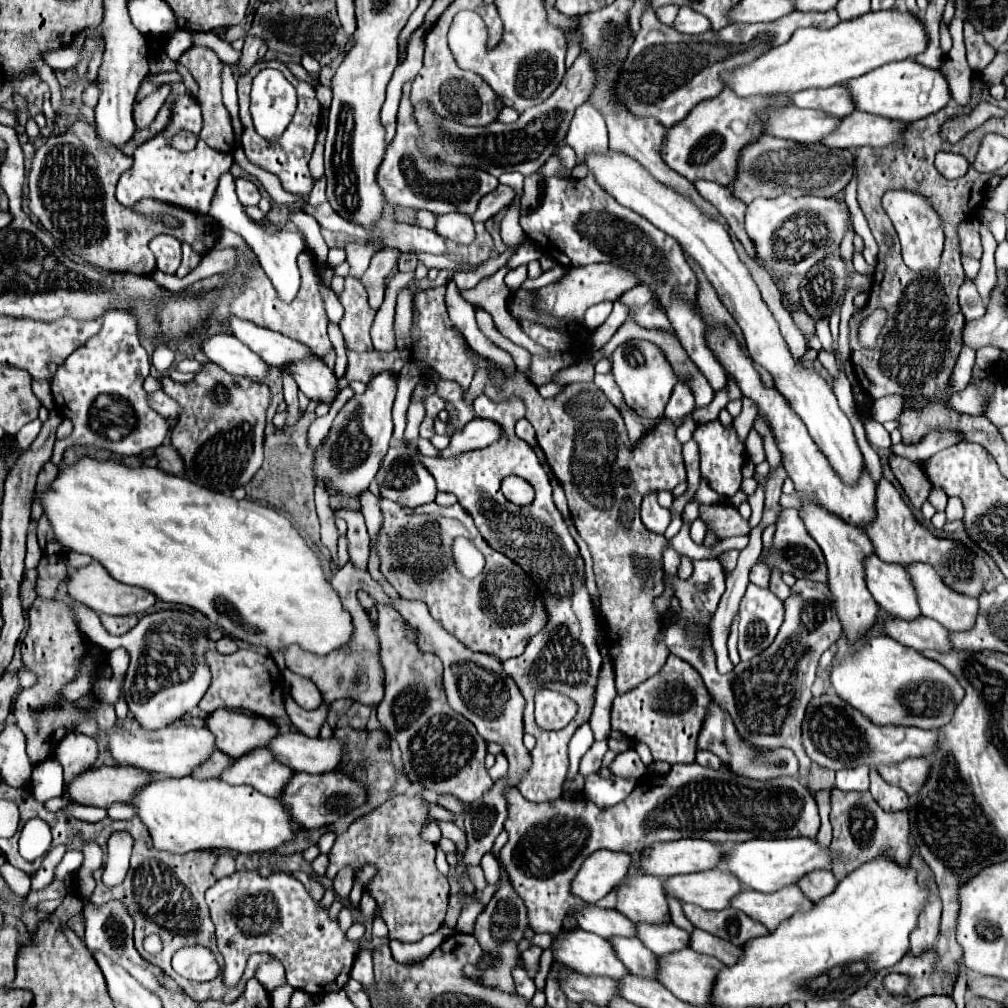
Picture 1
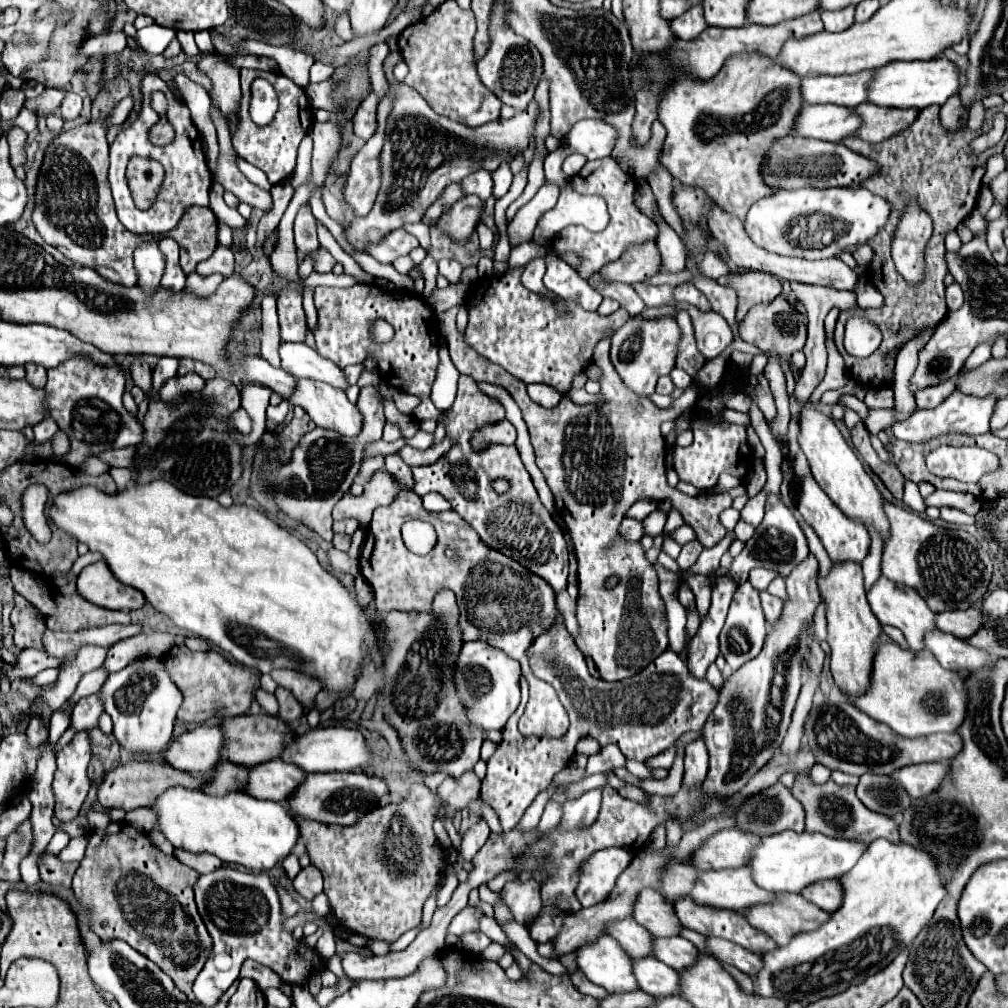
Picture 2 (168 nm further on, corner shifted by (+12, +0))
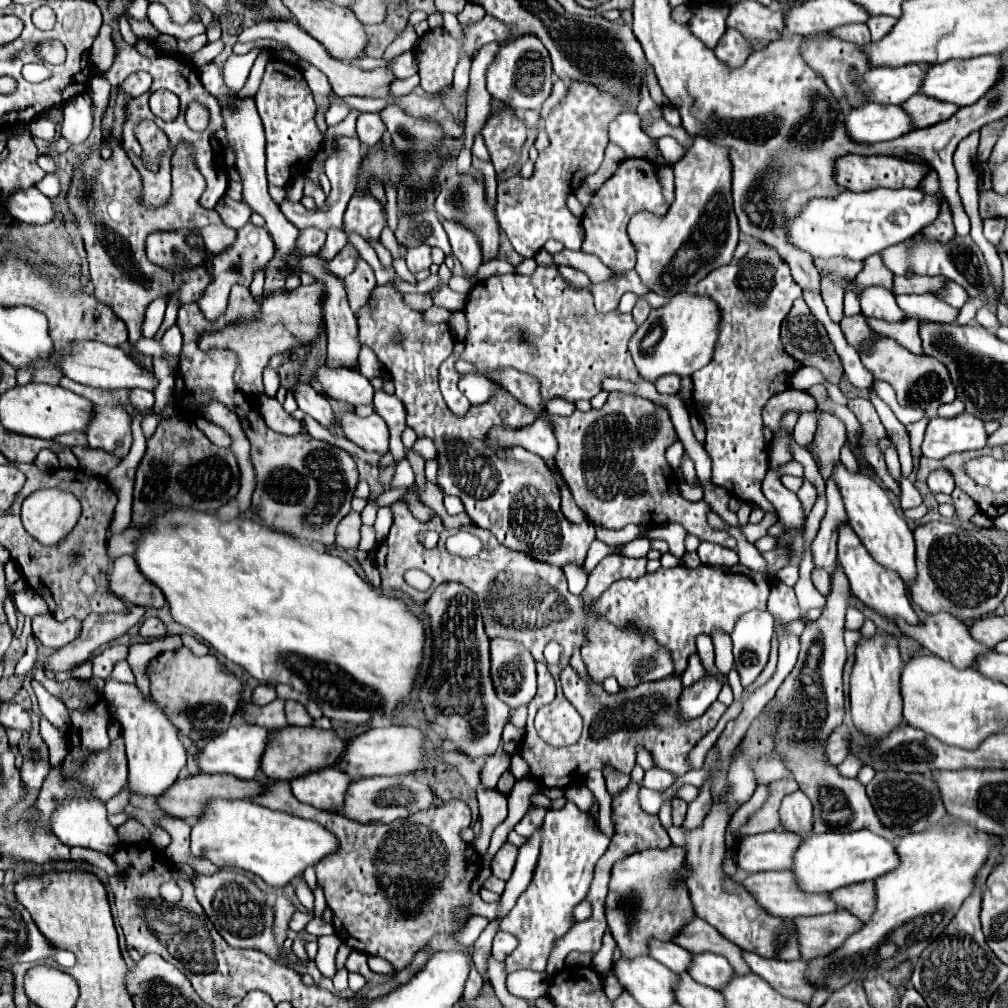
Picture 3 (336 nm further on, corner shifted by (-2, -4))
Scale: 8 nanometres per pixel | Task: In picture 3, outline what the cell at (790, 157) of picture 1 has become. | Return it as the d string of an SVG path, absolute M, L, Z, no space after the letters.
M848 153L834 161L836 183L850 191L868 191L868 189L876 189L876 187L888 187L888 189L910 187L910 189L914 189L920 185L922 175L924 175L924 167L916 167L916 163L904 163L904 159L896 159L896 157L888 157L888 155L866 157L866 155Z

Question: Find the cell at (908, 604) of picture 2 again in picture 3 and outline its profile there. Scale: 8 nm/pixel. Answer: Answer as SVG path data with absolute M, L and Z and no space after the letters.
M934 613L934 615L928 615L924 621L916 623L916 625L910 625L908 621L904 619L896 619L896 625L898 629L902 631L902 635L906 637L912 637L914 641L918 641L924 649L928 649L932 655L938 655L940 659L946 659L950 663L954 663L956 667L970 667L972 665L972 659L976 659L976 655L980 655L980 651L990 651L988 647L976 643L970 635L968 635L968 627L964 621L952 617L952 615L946 615L946 613Z

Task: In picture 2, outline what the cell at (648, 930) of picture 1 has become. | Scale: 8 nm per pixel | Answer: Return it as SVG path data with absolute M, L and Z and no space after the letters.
M664 937L654 939L654 957L676 971L682 971L698 961L700 951L684 937Z

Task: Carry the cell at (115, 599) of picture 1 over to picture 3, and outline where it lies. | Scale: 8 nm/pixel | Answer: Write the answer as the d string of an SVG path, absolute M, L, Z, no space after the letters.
M122 555L112 563L108 573L108 589L128 605L160 609L166 603L160 589L150 585L148 579L140 575L132 555Z

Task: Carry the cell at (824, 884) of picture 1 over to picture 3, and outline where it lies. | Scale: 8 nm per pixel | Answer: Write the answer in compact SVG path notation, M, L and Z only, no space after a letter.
M854 883L852 887L840 887L832 891L830 899L836 903L838 909L846 909L860 921L864 921L870 919L876 897L872 891L872 883Z

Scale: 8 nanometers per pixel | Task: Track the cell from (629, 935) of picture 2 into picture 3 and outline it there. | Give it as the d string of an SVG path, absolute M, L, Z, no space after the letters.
M650 939L648 943L648 955L662 965L666 965L670 971L680 973L688 971L688 959L692 957L688 951L678 947L672 941L660 941L660 939Z

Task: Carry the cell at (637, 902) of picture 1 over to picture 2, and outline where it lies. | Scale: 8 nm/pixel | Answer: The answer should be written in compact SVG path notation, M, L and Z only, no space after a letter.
M644 889L634 907L634 919L654 937L680 935L682 923L674 913L674 905L654 889Z

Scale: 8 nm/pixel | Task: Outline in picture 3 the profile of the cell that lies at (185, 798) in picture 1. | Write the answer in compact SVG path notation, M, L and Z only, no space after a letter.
M210 799L206 805L204 815L196 819L192 825L192 855L204 857L212 861L218 867L238 867L248 873L254 873L262 877L270 887L282 887L288 881L292 881L296 875L300 875L306 867L314 865L328 853L336 849L336 837L328 833L324 827L320 827L314 821L294 817L284 811L272 811L268 807L262 807L258 803L252 803L248 799L244 801L232 801L232 799Z

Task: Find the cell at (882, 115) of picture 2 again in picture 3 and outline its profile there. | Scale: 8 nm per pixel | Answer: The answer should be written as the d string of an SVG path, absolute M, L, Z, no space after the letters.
M912 95L900 107L910 117L912 129L930 127L938 121L952 117L958 111L958 107L952 107L952 103L940 103L936 99L924 99L924 95Z

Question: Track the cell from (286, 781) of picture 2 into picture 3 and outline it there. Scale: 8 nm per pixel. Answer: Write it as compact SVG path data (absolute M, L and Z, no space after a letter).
M322 767L318 771L310 771L302 777L290 781L292 795L306 805L324 811L336 811L340 799L344 799L344 791L352 781L350 775L344 775L336 767Z

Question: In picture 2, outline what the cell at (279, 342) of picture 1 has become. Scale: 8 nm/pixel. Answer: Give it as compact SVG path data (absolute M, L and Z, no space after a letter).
M282 343L280 359L284 371L294 375L296 379L312 379L332 385L334 389L346 391L348 383L344 371L328 359L322 359L316 349L310 349L304 343Z

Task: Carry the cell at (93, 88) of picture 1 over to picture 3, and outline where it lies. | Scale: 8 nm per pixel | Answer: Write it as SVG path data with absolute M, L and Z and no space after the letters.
M80 93L64 105L62 135L72 143L80 145L92 131L92 99L88 93Z

